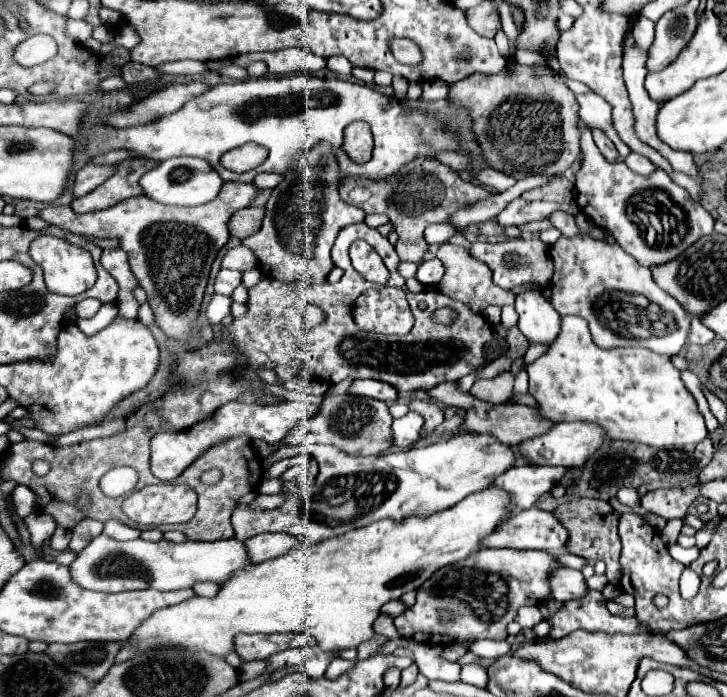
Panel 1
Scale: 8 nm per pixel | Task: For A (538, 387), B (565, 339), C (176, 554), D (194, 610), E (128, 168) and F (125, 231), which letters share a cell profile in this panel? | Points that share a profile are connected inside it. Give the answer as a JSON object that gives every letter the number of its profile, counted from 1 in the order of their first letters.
{"A":1,"B":1,"C":2,"D":3,"E":4,"F":5}

